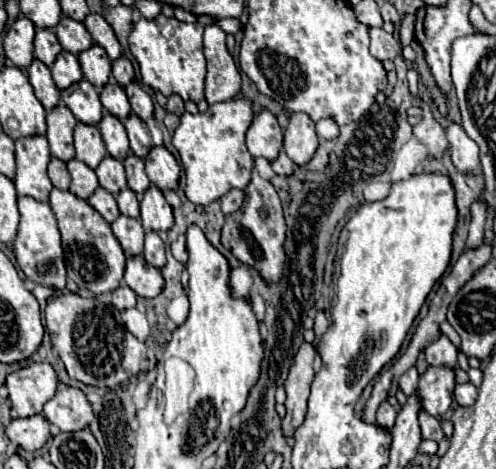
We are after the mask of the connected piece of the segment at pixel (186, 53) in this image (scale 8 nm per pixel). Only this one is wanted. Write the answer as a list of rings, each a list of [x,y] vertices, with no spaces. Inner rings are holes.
[[[157,16],[153,20],[139,18],[129,34],[129,48],[139,62],[141,68],[141,80],[143,84],[151,86],[153,90],[171,96],[179,94],[183,100],[193,100],[195,104],[205,98],[205,74],[207,74],[207,64],[203,56],[203,26],[199,22],[187,24],[179,22],[177,18],[165,18]],[[169,22],[173,32],[171,36],[161,34],[161,26]]]

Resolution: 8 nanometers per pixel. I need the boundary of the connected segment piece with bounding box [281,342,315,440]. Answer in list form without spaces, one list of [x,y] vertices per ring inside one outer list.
[[[303,342],[303,346],[297,352],[295,362],[289,370],[289,378],[285,382],[285,392],[287,392],[285,408],[287,408],[287,414],[281,422],[281,428],[283,428],[283,436],[287,440],[291,440],[295,436],[295,430],[303,424],[303,418],[305,418],[305,412],[307,412],[309,386],[311,386],[311,380],[315,376],[313,358],[315,358],[313,346]]]

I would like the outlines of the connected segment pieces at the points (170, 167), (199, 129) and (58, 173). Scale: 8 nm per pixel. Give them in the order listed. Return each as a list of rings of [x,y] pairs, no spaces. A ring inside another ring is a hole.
[[[153,146],[145,158],[145,170],[151,180],[161,190],[175,190],[179,182],[179,166],[173,154],[165,146]]]
[[[227,100],[211,104],[205,114],[181,116],[181,124],[173,134],[173,146],[181,156],[181,166],[185,170],[185,196],[193,204],[207,206],[219,200],[233,188],[245,190],[251,180],[253,158],[247,154],[245,132],[253,120],[249,100]]]
[[[51,158],[49,162],[49,180],[55,188],[61,188],[61,190],[67,190],[69,188],[69,172],[67,172],[67,166],[63,160],[59,158]]]

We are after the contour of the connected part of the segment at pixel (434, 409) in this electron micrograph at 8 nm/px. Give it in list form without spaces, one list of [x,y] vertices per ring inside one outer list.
[[[429,366],[425,374],[419,378],[419,386],[417,386],[421,412],[427,412],[431,416],[445,414],[451,406],[453,386],[455,386],[453,370]]]

